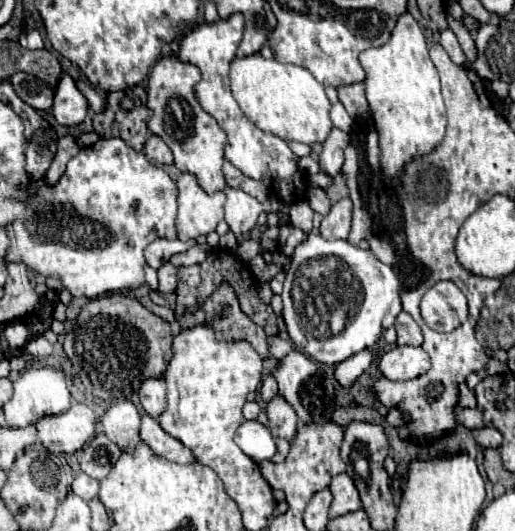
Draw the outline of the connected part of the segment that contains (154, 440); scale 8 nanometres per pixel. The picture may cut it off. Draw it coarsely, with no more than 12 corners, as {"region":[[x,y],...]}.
{"region":[[142,417],[140,437],[150,449],[174,463],[196,457],[168,435],[156,419]]}

